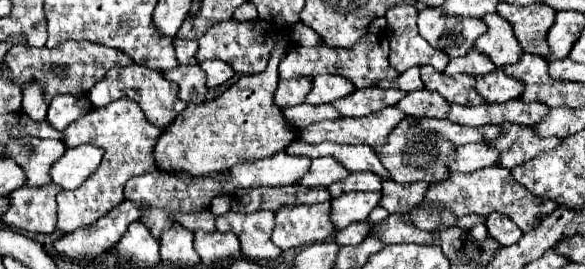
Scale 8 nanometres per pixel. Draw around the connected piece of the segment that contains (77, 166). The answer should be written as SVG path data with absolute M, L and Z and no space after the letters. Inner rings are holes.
M78 145L66 149L60 161L52 167L50 177L62 189L76 189L82 181L86 181L100 165L104 151L94 145Z

